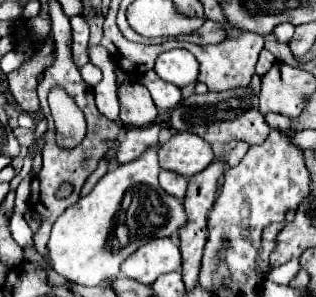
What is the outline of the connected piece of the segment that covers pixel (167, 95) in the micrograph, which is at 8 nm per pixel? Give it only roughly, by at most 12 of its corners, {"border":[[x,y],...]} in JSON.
{"border":[[153,70],[141,84],[159,110],[181,102],[181,88],[161,80]]}

